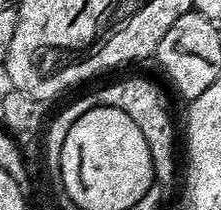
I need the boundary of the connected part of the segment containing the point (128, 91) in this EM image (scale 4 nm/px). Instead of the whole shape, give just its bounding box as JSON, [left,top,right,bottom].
[96,76,177,186]

